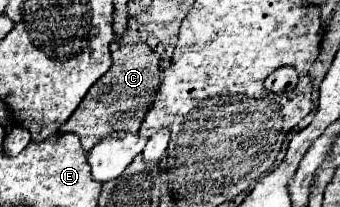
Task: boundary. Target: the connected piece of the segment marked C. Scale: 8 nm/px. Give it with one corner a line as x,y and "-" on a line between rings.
148,44
122,46
112,52
112,60
114,64
106,76
102,76
102,80
90,88
78,112
74,112
60,128
61,132
80,136
86,152
90,152
92,146
102,138
122,138
126,134
136,134
160,84
160,56

